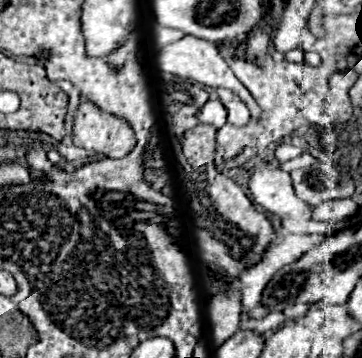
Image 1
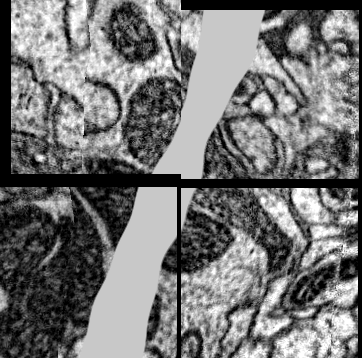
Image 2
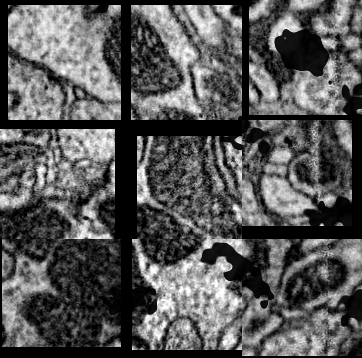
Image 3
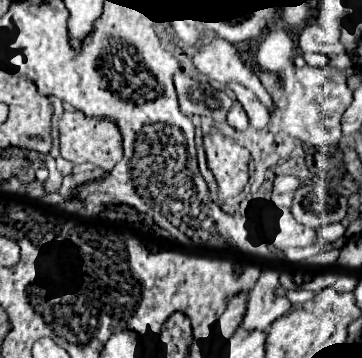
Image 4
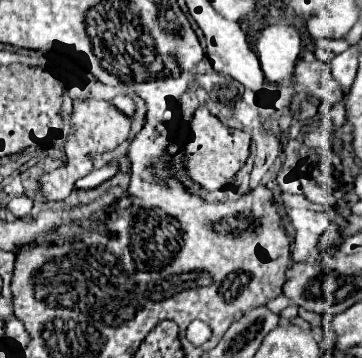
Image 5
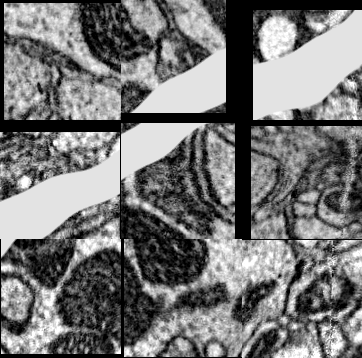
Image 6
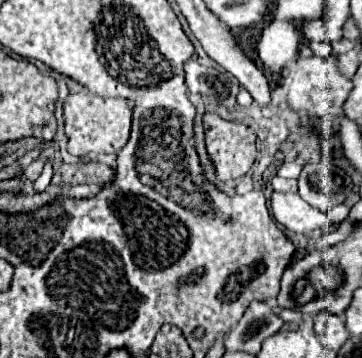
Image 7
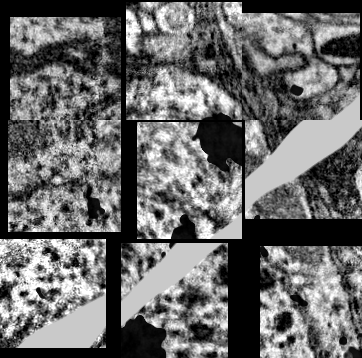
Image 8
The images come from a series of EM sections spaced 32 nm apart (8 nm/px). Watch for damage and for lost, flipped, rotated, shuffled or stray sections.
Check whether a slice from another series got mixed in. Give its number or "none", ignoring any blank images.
8

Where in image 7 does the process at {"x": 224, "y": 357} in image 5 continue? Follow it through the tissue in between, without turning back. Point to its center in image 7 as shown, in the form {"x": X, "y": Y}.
{"x": 259, "y": 322}

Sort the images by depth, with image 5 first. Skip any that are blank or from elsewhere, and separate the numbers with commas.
5, 6, 7, 3, 4, 2, 1

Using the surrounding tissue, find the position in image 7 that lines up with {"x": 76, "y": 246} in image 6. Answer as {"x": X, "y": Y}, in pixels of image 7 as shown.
{"x": 64, "y": 232}

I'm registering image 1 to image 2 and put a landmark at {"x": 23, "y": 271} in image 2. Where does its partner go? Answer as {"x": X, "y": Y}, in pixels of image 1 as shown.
{"x": 45, "y": 260}

